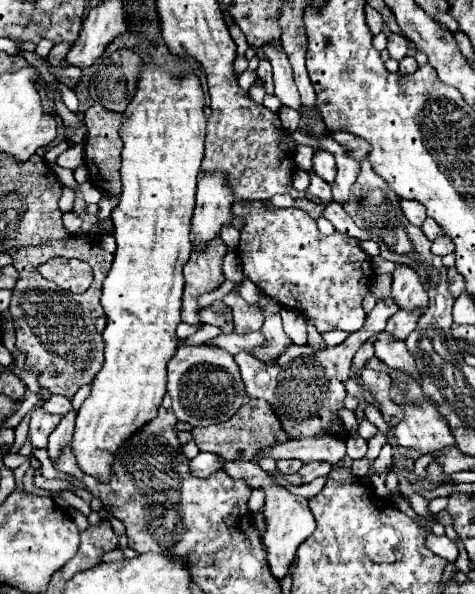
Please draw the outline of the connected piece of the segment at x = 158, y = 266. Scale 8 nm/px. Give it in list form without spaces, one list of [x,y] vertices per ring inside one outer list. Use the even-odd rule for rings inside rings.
[[[144,64],[134,100],[122,116],[122,194],[120,204],[112,210],[118,248],[112,270],[106,276],[102,288],[102,308],[108,318],[106,330],[102,334],[106,342],[106,360],[92,382],[90,396],[84,400],[76,416],[76,432],[72,440],[72,452],[80,470],[98,478],[100,482],[110,480],[116,452],[122,448],[128,436],[144,428],[144,424],[156,416],[166,394],[166,364],[178,348],[176,326],[182,322],[182,268],[192,252],[190,218],[194,210],[196,176],[200,172],[206,136],[204,94],[200,80],[196,76],[172,76],[164,70]]]

